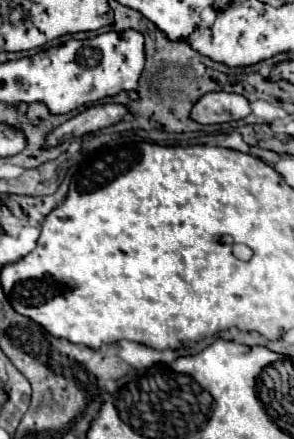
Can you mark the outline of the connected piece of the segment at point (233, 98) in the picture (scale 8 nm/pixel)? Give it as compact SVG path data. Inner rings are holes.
M207 93L191 109L191 119L197 123L227 123L243 119L251 113L249 101L235 93Z

